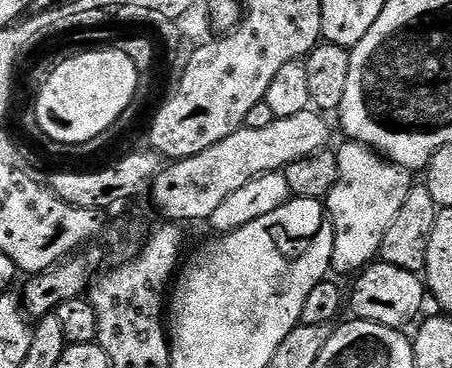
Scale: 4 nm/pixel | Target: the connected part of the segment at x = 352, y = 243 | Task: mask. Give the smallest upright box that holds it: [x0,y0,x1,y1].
[325,141,413,276]

